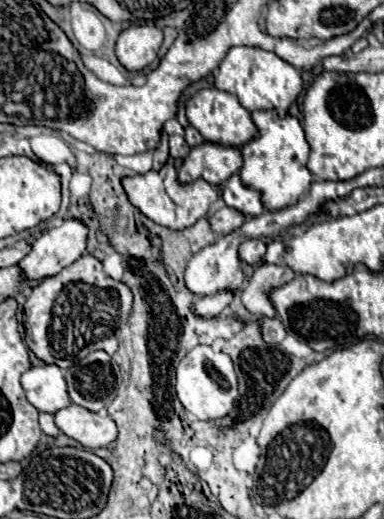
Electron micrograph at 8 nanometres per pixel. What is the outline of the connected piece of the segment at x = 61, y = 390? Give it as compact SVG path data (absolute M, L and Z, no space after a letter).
M41 365L31 367L23 373L21 385L27 393L27 401L43 413L57 413L71 405L67 395L67 385L61 375L61 369L55 365Z

